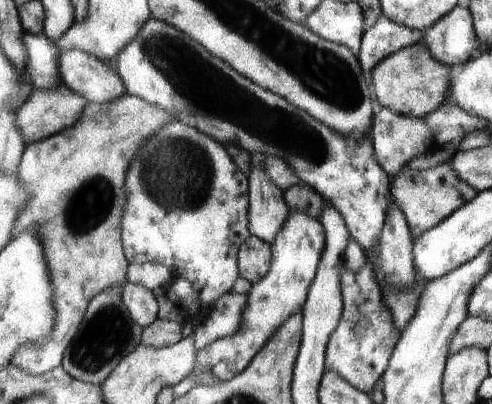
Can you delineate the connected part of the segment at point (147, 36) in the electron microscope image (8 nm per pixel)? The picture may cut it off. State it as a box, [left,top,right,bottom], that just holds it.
[114,18,430,335]

